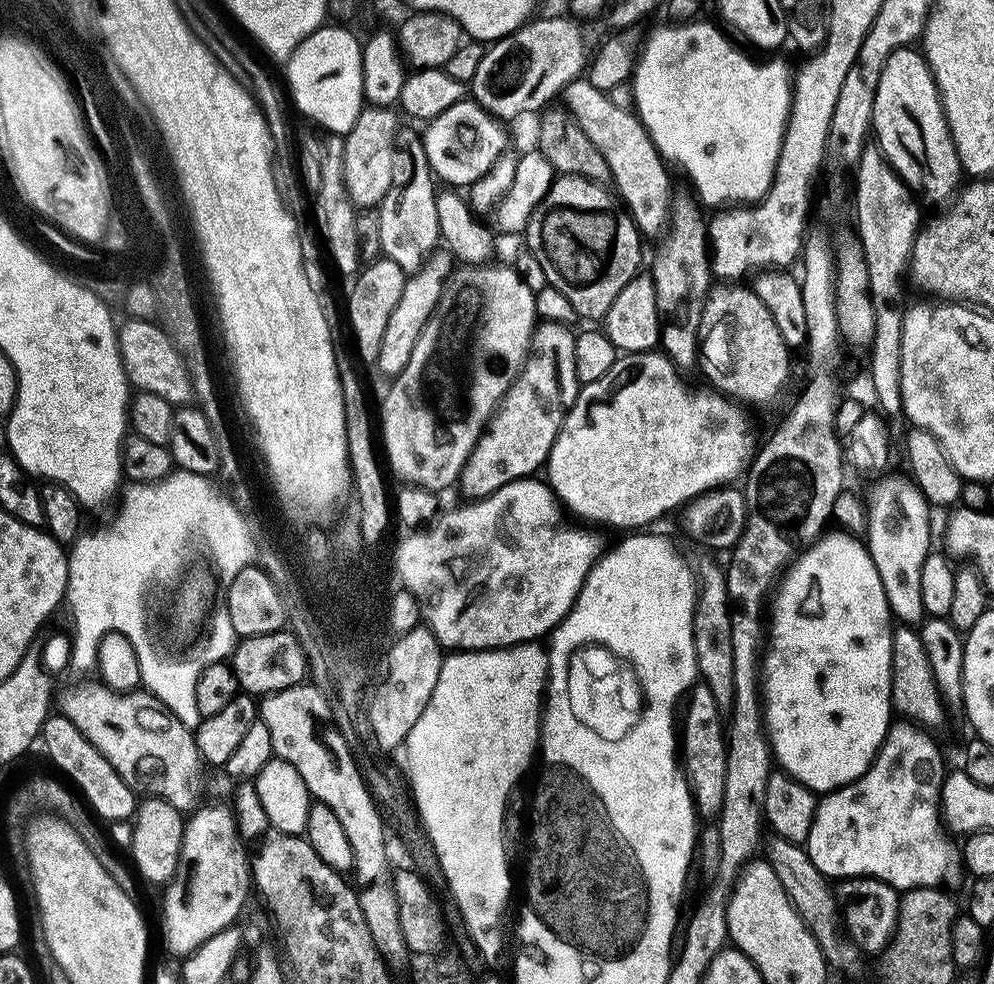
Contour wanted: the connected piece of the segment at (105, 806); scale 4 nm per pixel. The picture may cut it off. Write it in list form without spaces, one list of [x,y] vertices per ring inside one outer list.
[[[52,714],[45,722],[43,744],[45,750],[48,751],[49,758],[69,776],[67,779],[75,785],[79,795],[101,821],[112,820],[113,825],[118,825],[131,821],[135,817],[138,796],[122,780],[114,766],[90,744],[78,727],[74,726],[74,722],[64,715]]]

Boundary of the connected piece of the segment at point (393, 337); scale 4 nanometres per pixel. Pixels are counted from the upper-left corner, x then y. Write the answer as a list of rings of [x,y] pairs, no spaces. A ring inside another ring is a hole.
[[[440,250],[430,257],[424,269],[409,279],[402,294],[402,302],[398,302],[398,310],[390,314],[390,326],[386,326],[386,338],[382,338],[378,368],[381,368],[388,378],[398,377],[406,370],[406,362],[410,362],[410,354],[414,354],[418,338],[422,338],[425,322],[441,307],[440,299],[444,296],[444,284],[446,288],[453,271],[453,257],[447,251]]]

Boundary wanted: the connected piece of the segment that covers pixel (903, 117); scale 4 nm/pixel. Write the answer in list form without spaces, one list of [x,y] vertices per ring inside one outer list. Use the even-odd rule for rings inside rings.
[[[911,47],[899,48],[886,62],[876,91],[872,115],[873,133],[877,147],[887,163],[913,193],[920,198],[922,196],[924,204],[947,205],[959,193],[966,173],[961,166],[957,147],[954,146],[953,134],[943,103],[940,103],[938,97],[932,70],[928,67],[927,59],[922,58],[919,51],[914,51]],[[934,105],[936,112],[932,112]],[[884,112],[892,112],[892,128],[896,128],[896,132],[892,132],[892,140],[884,140],[884,132],[879,132]]]

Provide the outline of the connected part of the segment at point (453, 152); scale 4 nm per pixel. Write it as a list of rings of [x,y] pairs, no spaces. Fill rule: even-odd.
[[[465,98],[450,107],[450,110],[427,125],[428,133],[425,131],[422,136],[433,173],[448,183],[445,185],[460,190],[486,178],[500,157],[509,151],[508,136],[502,130],[501,121],[484,109],[480,102],[471,104],[470,100]]]

